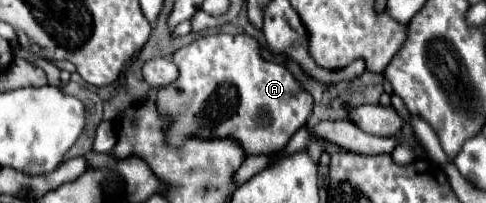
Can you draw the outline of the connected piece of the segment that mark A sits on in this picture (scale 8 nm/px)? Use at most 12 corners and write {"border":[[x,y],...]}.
{"border":[[246,35],[178,49],[168,139],[282,151],[312,95]]}

